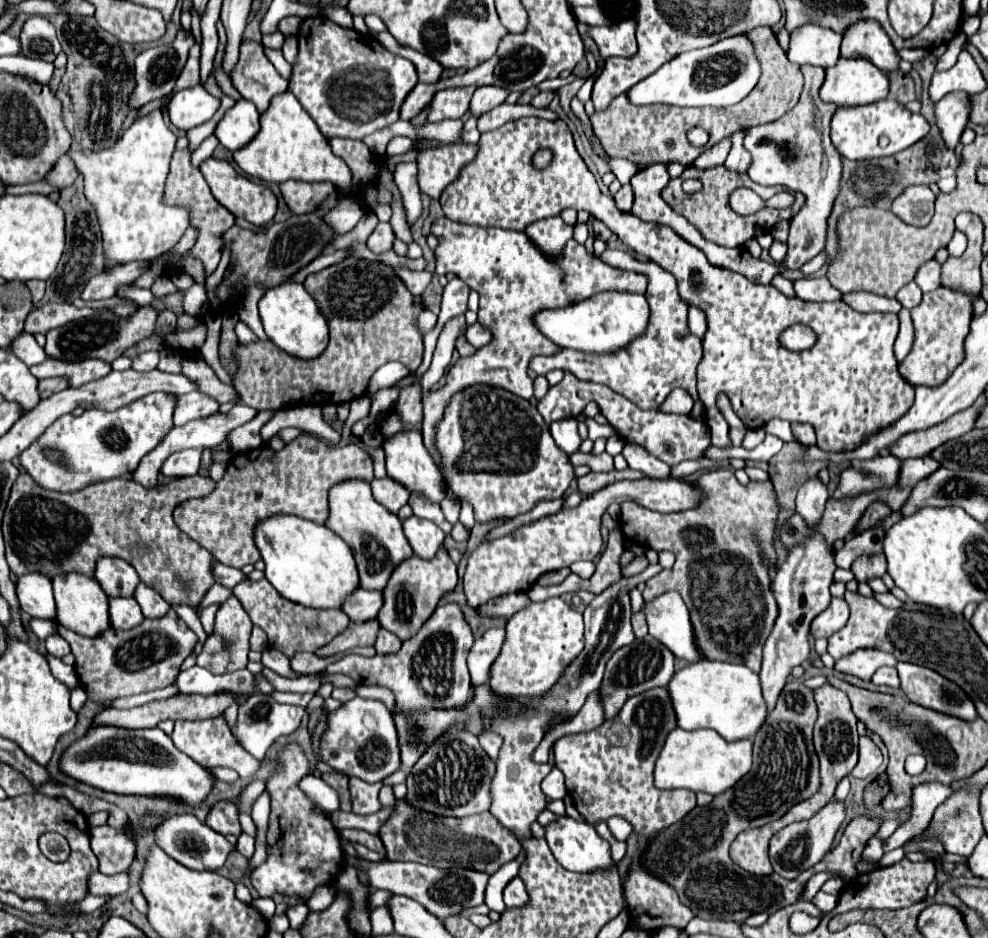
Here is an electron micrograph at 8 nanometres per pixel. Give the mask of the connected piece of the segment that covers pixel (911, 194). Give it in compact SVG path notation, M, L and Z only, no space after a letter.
M915 185L905 189L897 201L893 201L891 211L905 223L915 227L925 227L933 217L935 207L935 195L925 185Z

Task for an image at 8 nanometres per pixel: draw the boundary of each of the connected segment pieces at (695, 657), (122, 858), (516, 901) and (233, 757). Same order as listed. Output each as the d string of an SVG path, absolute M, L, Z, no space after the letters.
M663 593L643 605L649 623L649 635L661 641L677 659L697 663L703 653L697 647L689 611L679 593Z
M109 825L91 827L91 849L99 859L99 871L105 875L115 875L125 869L135 859L137 849L137 835L121 833Z
M515 877L509 881L509 885L505 887L505 905L507 907L521 907L525 905L527 899L527 891L525 891L525 883L521 881L521 877Z
M223 717L215 719L199 719L199 721L175 721L173 729L173 742L175 746L187 755L191 755L195 761L203 761L207 767L229 767L235 769L243 779L253 777L257 769L261 767L261 761L257 761L251 753L247 753L241 743L235 739L231 729L227 727Z

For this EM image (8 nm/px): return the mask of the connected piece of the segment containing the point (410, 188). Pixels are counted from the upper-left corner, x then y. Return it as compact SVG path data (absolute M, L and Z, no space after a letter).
M397 163L395 165L395 183L403 195L407 221L409 225L421 215L421 197L417 187L417 165L415 163Z

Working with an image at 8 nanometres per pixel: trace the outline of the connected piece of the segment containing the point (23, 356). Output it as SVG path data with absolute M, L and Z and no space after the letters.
M21 333L21 335L17 337L17 341L13 341L11 351L13 351L25 365L29 365L29 367L31 367L31 365L39 365L39 363L43 363L43 361L47 359L45 349L39 347L37 341L35 341L35 337L29 335L29 333Z

